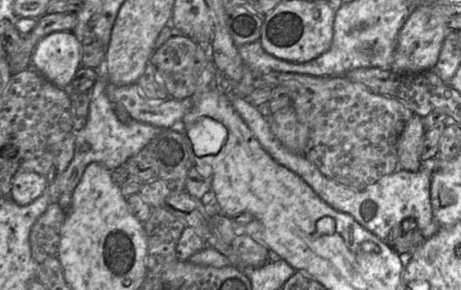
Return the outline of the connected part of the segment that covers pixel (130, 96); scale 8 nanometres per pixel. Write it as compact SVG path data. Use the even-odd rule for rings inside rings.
M137 82L126 86L108 83L106 93L112 104L121 103L135 121L163 129L178 125L193 104L191 97L182 100L171 97L166 100L148 99Z

